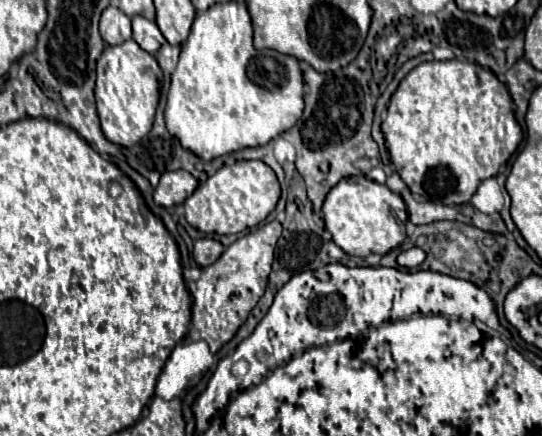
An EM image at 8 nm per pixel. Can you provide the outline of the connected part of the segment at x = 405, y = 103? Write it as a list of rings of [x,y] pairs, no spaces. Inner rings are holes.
[[[457,58],[415,66],[391,96],[381,132],[409,190],[449,206],[467,204],[481,180],[495,176],[523,138],[507,86],[491,70]]]

